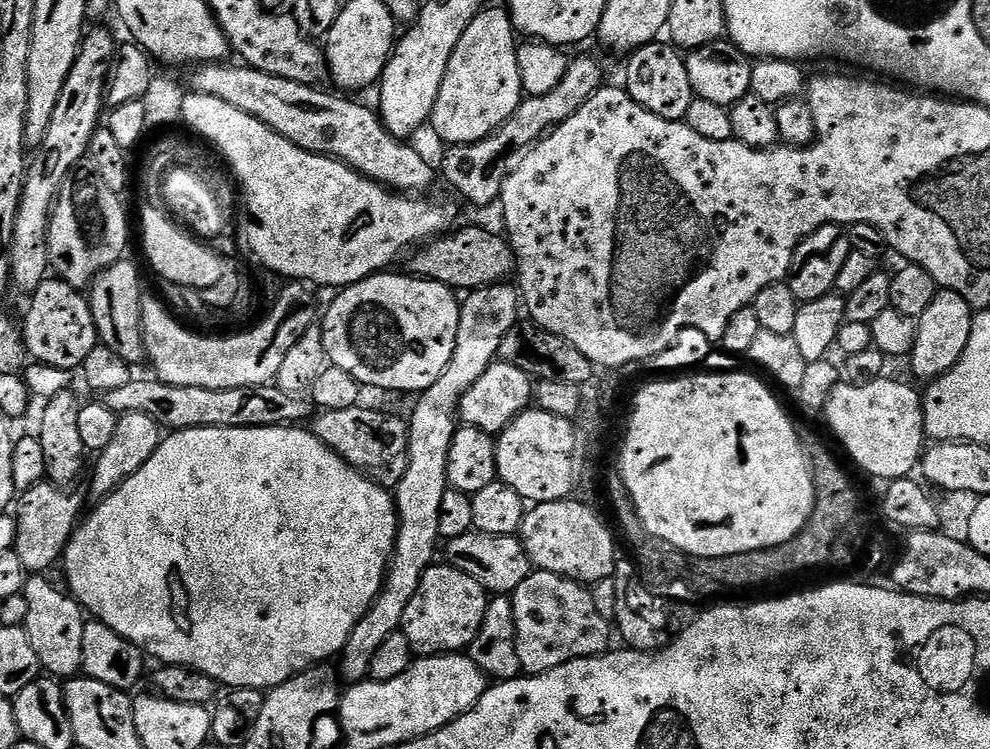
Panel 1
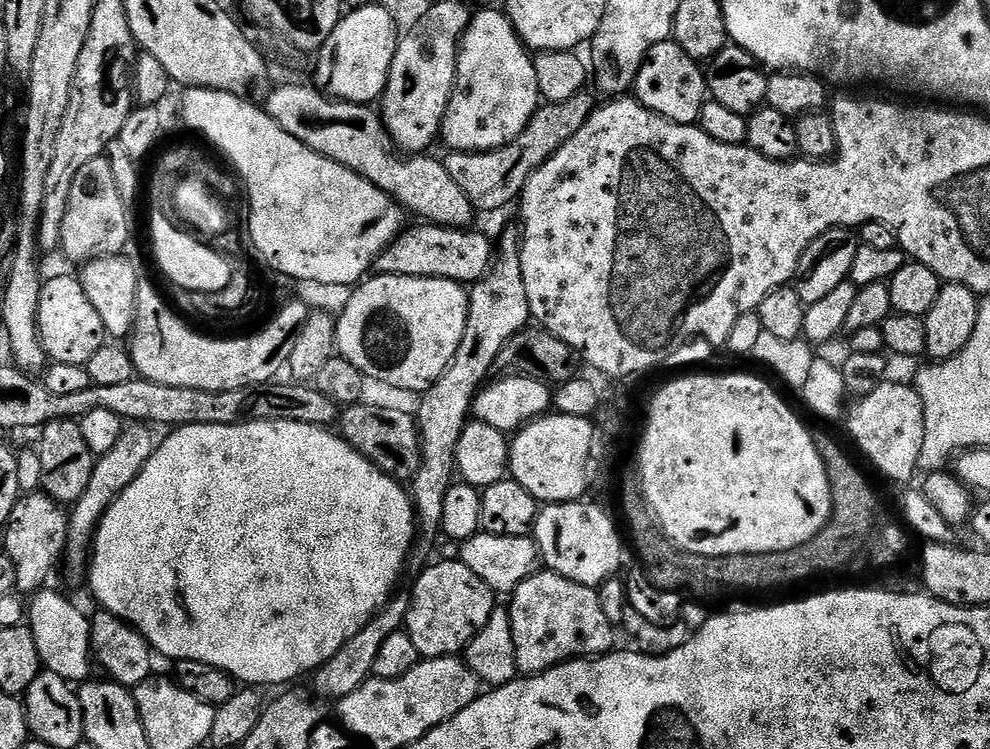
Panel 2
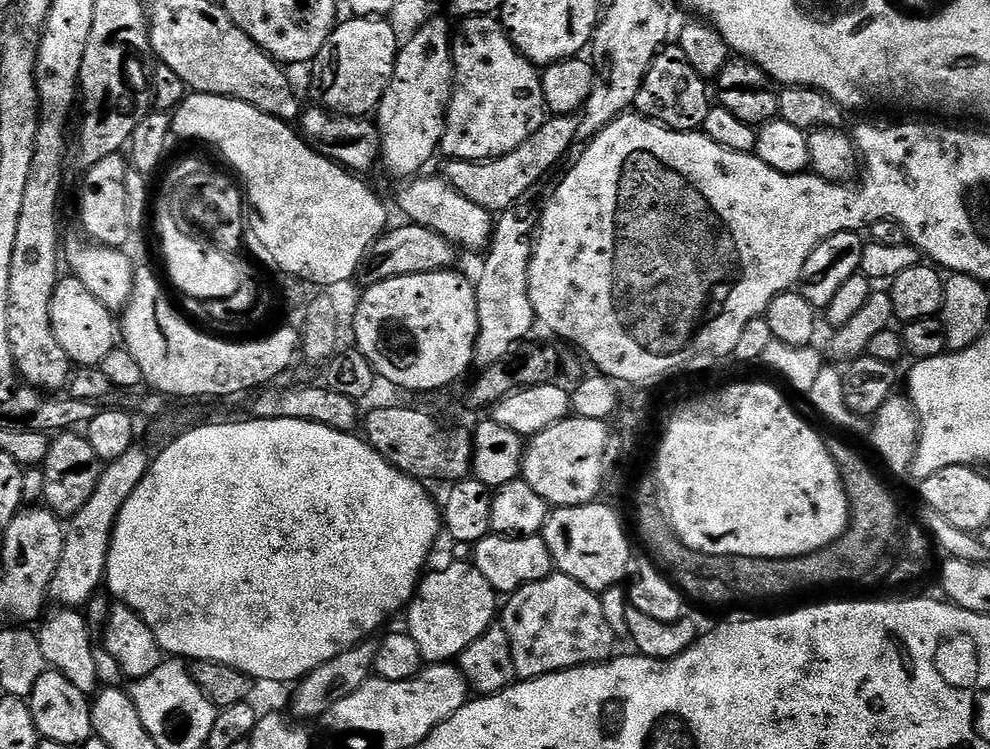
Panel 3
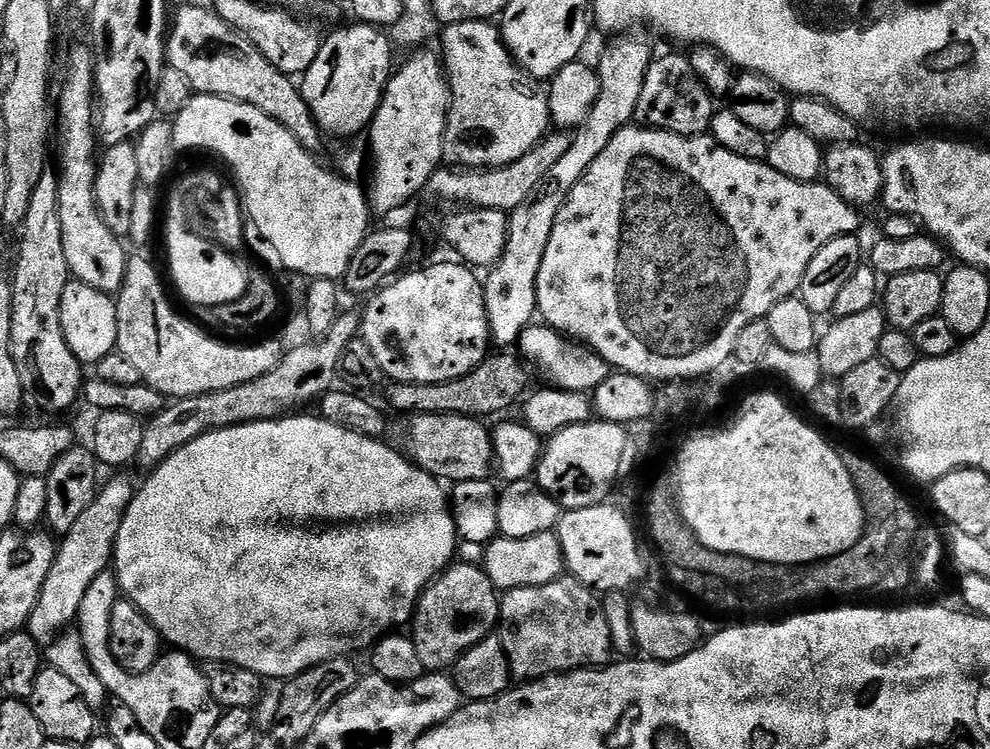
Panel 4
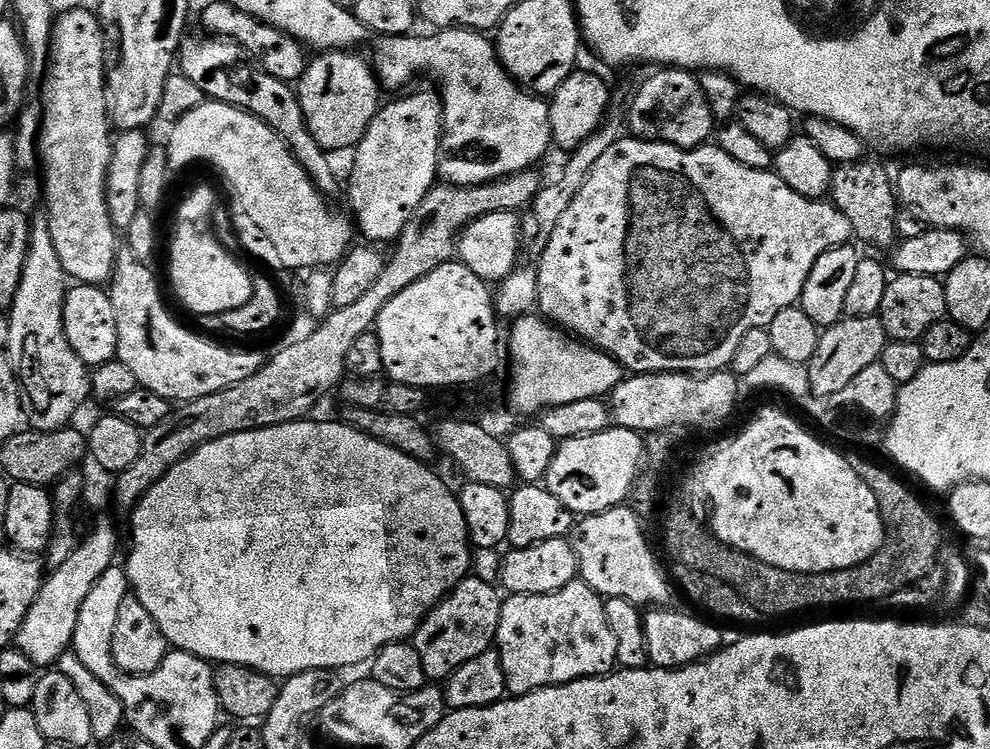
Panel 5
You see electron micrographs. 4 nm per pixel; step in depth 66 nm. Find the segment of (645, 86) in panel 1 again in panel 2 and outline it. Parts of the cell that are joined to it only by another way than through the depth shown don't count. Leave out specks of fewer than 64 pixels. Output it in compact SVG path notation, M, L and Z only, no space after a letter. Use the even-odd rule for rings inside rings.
M670 38L654 46L637 70L634 98L643 108L649 108L655 116L671 124L695 125L706 103L706 80L703 75L700 77L700 68L701 65L691 60L686 50Z

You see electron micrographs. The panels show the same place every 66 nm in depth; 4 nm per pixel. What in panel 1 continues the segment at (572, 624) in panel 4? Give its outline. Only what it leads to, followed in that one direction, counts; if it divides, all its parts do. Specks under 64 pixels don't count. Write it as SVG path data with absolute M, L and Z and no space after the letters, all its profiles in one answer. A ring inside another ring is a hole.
M529 571L528 577L510 596L514 606L516 649L521 669L537 676L554 666L587 656L602 656L614 640L610 622L598 614L591 591L581 581L553 572Z

